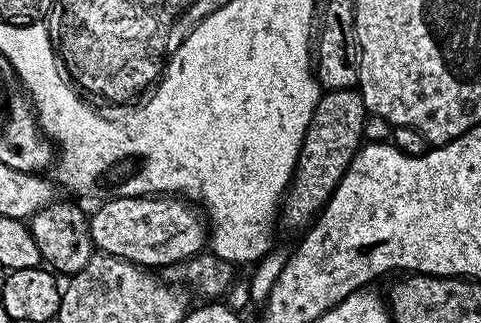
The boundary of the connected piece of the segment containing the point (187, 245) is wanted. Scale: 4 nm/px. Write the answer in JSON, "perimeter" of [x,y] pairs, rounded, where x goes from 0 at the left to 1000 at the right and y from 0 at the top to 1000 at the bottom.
{"perimeter":[[[243,604],[189,650],[183,715],[193,774],[301,827],[347,827],[426,780],[437,700],[418,650],[364,604],[260,610]]]}

